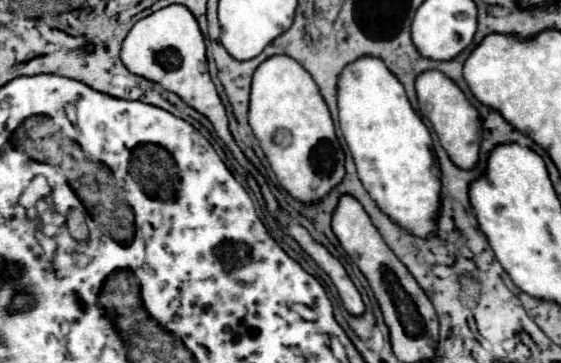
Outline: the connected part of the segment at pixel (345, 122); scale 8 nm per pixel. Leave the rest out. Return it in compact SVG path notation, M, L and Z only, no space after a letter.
M361 57L349 63L339 77L339 127L349 145L353 161L357 165L359 179L377 207L393 219L399 227L405 227L411 235L425 237L437 231L437 211L441 211L441 169L433 157L431 133L419 115L413 111L403 85L377 57Z

